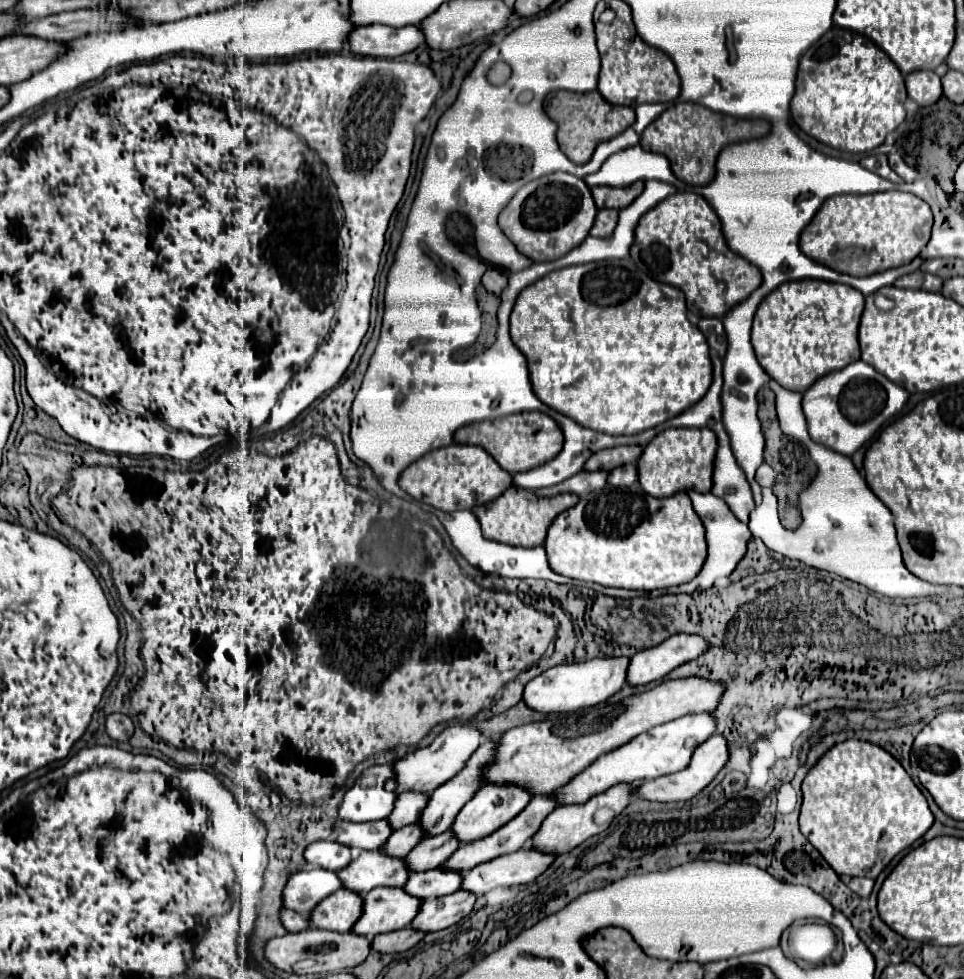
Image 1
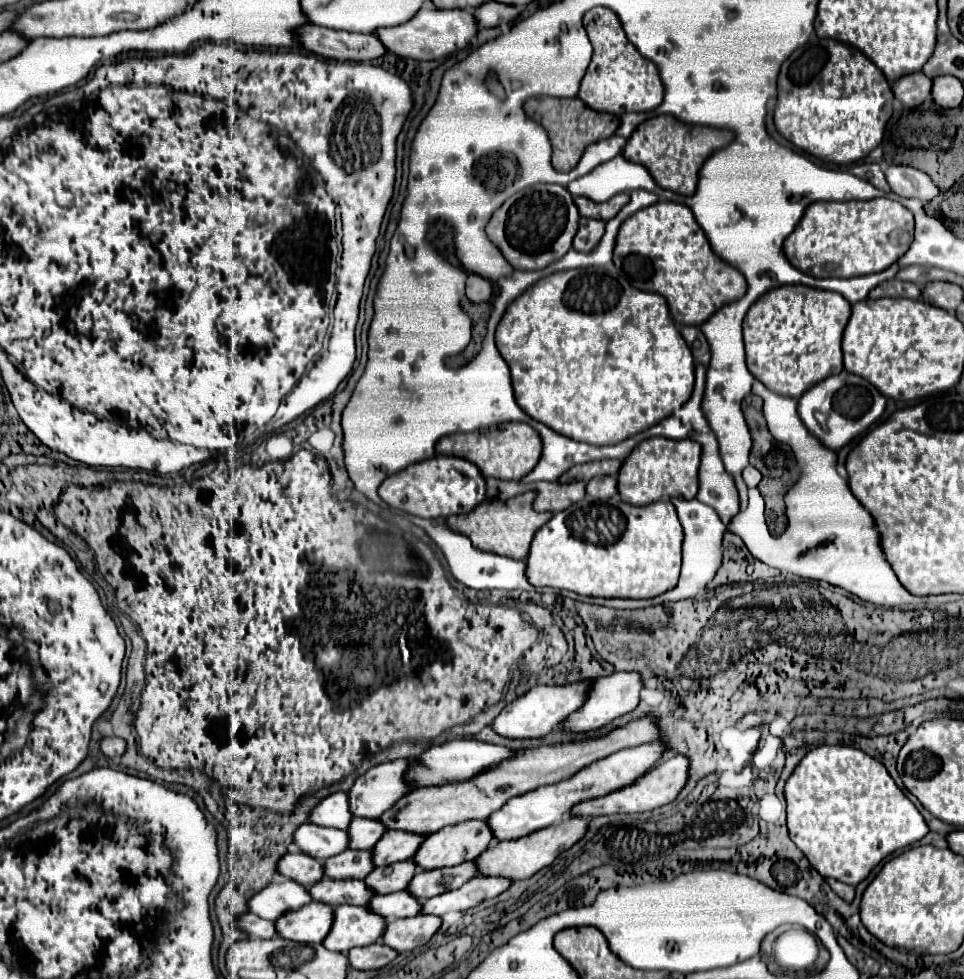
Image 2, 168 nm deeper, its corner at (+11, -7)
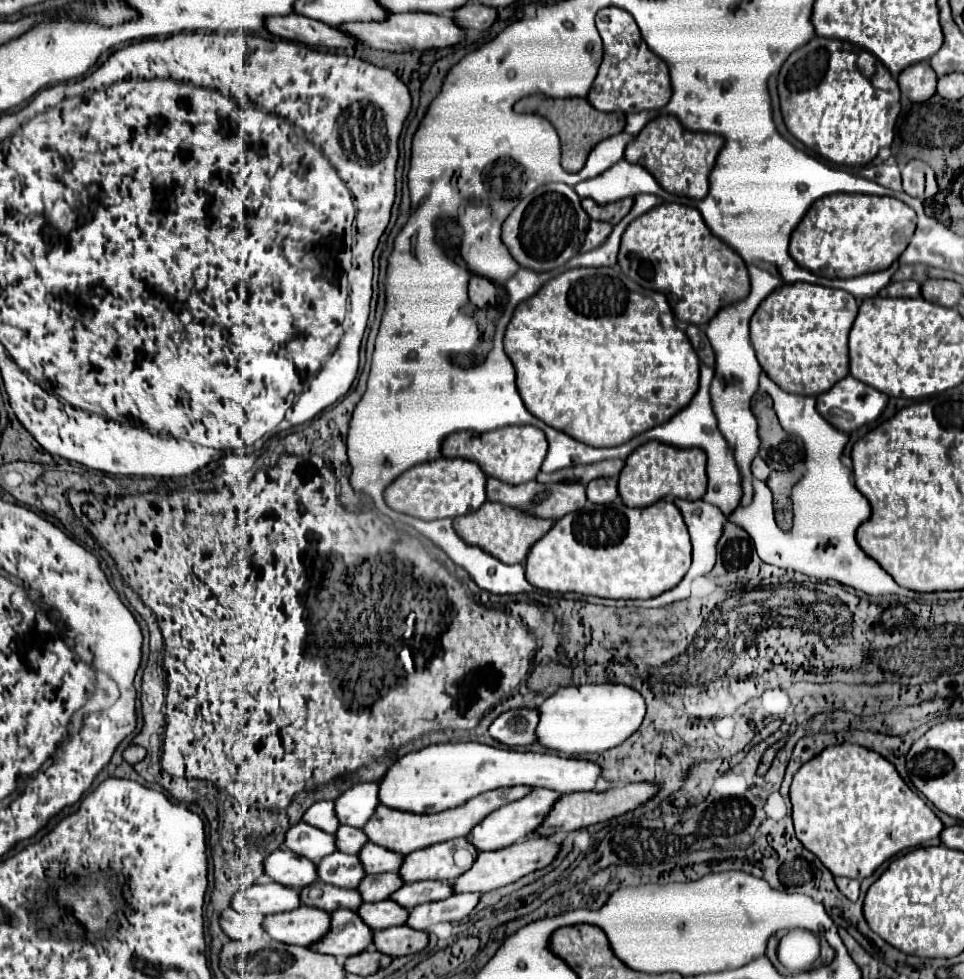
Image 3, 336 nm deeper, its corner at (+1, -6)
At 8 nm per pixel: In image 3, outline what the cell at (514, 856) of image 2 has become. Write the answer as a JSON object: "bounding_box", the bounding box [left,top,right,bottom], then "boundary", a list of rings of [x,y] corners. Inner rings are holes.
{"bounding_box":[452,837,560,893],"boundary":[[[526,837],[524,841],[514,843],[510,847],[504,847],[504,849],[498,849],[498,851],[480,853],[478,859],[474,861],[474,865],[464,875],[460,875],[458,879],[452,881],[454,893],[486,893],[486,891],[504,887],[508,883],[514,883],[520,877],[524,877],[524,875],[548,865],[556,857],[558,849],[560,847],[554,845],[554,843],[548,843],[546,837]]]}

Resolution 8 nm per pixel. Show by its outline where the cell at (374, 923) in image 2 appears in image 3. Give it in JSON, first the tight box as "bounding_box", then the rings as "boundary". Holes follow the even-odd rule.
{"bounding_box":[310,909,372,959],"boundary":[[[338,909],[330,913],[328,933],[318,943],[310,945],[310,949],[324,955],[334,955],[338,959],[346,959],[350,955],[366,951],[370,943],[372,929],[358,917],[358,913]]]}

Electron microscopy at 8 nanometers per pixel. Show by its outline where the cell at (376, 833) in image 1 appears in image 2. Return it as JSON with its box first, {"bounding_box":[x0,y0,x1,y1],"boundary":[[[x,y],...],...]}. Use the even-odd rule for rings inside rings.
{"bounding_box":[294,822,348,860],"boundary":[[[304,822],[296,830],[294,844],[306,854],[310,854],[318,860],[326,860],[330,856],[336,856],[336,854],[348,850],[348,832]]]}

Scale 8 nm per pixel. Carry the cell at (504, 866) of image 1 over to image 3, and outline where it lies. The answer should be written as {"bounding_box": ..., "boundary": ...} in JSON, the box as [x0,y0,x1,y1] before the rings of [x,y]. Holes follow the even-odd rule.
{"bounding_box":[406,893,480,931],"boundary":[[[462,893],[462,895],[452,895],[448,899],[442,899],[442,901],[418,905],[410,911],[410,919],[406,921],[406,925],[414,927],[416,931],[426,931],[434,923],[460,921],[470,915],[478,899],[480,899],[478,893]]]}

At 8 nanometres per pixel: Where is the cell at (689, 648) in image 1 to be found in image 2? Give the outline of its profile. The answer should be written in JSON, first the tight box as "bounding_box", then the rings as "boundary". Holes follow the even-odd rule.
{"bounding_box":[562,672,642,732],"boundary":[[[614,672],[610,676],[598,678],[588,694],[586,704],[578,712],[574,712],[562,726],[568,730],[574,730],[574,732],[596,730],[596,728],[612,722],[614,718],[632,712],[640,702],[640,690],[642,690],[642,680],[640,680],[638,672]]]}

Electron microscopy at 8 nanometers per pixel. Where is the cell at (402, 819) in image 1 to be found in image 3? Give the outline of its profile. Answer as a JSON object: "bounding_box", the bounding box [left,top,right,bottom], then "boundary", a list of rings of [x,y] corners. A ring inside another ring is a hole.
{"bounding_box":[336,825,368,855],"boundary":[[[348,825],[338,827],[336,839],[338,839],[338,851],[342,851],[342,853],[352,853],[352,855],[356,855],[356,853],[362,849],[362,845],[368,841],[362,829],[348,827]]]}

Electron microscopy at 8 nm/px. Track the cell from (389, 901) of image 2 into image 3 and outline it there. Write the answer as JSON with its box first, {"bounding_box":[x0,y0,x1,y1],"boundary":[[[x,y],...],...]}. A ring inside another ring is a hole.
{"bounding_box":[358,899,408,931],"boundary":[[[390,899],[378,903],[362,903],[358,915],[362,915],[362,921],[374,931],[394,925],[404,925],[408,919],[408,911]]]}

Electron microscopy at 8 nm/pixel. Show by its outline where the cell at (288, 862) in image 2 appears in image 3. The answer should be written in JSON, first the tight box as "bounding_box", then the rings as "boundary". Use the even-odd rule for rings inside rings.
{"bounding_box":[262,849,316,889],"boundary":[[[288,849],[270,853],[262,865],[264,865],[264,875],[268,875],[272,881],[284,887],[302,889],[308,883],[316,881],[316,865],[308,859],[294,855]]]}

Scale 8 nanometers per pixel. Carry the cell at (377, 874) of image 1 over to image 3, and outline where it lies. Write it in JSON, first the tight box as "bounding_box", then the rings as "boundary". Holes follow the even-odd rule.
{"bounding_box":[300,881,362,913],"boundary":[[[316,881],[316,883],[300,889],[300,901],[308,907],[316,907],[316,909],[332,913],[338,907],[356,911],[362,903],[362,897],[356,889],[342,889],[342,887],[334,887],[334,885]]]}

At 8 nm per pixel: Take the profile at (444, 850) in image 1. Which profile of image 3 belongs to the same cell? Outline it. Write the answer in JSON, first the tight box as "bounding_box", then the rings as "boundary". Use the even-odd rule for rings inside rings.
{"bounding_box":[358,873,402,901],"boundary":[[[380,873],[380,875],[366,875],[358,885],[358,893],[364,901],[382,901],[388,899],[398,887],[402,887],[402,879],[398,873]]]}

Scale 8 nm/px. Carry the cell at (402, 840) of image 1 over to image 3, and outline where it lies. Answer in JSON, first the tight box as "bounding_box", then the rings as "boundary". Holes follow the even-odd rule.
{"bounding_box":[318,851,364,887],"boundary":[[[336,851],[336,855],[326,855],[318,865],[318,879],[336,887],[358,887],[364,877],[364,869],[356,855],[346,855]]]}

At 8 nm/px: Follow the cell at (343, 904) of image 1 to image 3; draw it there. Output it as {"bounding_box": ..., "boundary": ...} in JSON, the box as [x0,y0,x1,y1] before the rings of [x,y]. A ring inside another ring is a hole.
{"bounding_box":[262,905,330,947],"boundary":[[[300,905],[294,911],[268,915],[262,927],[270,939],[308,947],[326,935],[330,927],[330,915],[322,909]]]}

